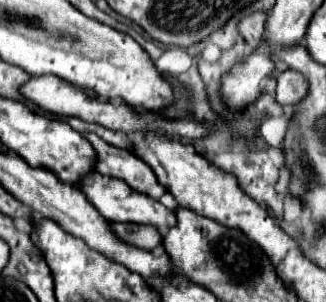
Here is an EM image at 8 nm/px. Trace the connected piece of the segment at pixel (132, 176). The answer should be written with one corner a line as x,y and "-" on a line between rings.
85,134
85,138
97,150
95,170
103,172
103,176
125,180
129,188
133,188
135,192
147,194
155,200
159,200
167,192
167,188
163,188
159,180
155,180
155,172
151,172
151,166
139,160
137,156
133,156
133,152
115,148
95,134

